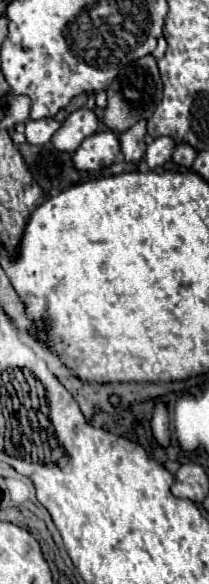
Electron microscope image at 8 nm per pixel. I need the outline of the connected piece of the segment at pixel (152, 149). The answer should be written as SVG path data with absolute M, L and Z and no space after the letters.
M158 137L154 139L154 143L148 145L146 149L146 163L150 169L154 167L162 167L166 161L170 161L172 151L174 151L176 143L172 137Z

